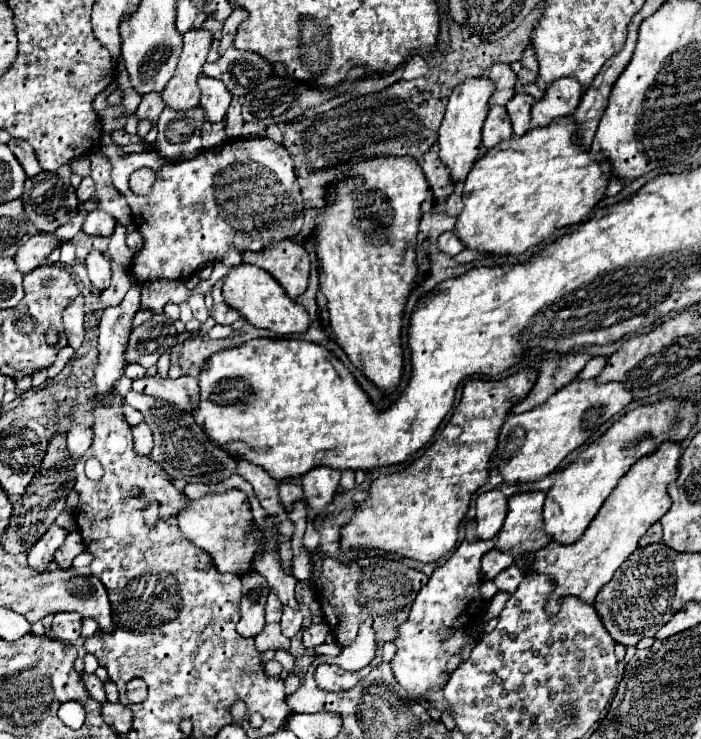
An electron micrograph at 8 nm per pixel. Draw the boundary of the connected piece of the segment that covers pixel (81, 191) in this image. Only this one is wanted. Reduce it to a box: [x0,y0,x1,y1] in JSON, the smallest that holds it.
[76,177,94,201]

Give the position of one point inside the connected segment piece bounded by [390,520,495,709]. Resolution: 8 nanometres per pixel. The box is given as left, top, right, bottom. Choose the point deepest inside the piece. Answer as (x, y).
(450, 603)

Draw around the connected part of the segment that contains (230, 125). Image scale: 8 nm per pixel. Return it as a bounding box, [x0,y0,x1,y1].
[226,103,242,139]

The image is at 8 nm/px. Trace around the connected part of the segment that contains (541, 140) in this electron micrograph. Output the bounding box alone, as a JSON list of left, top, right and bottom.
[456,117,610,257]

